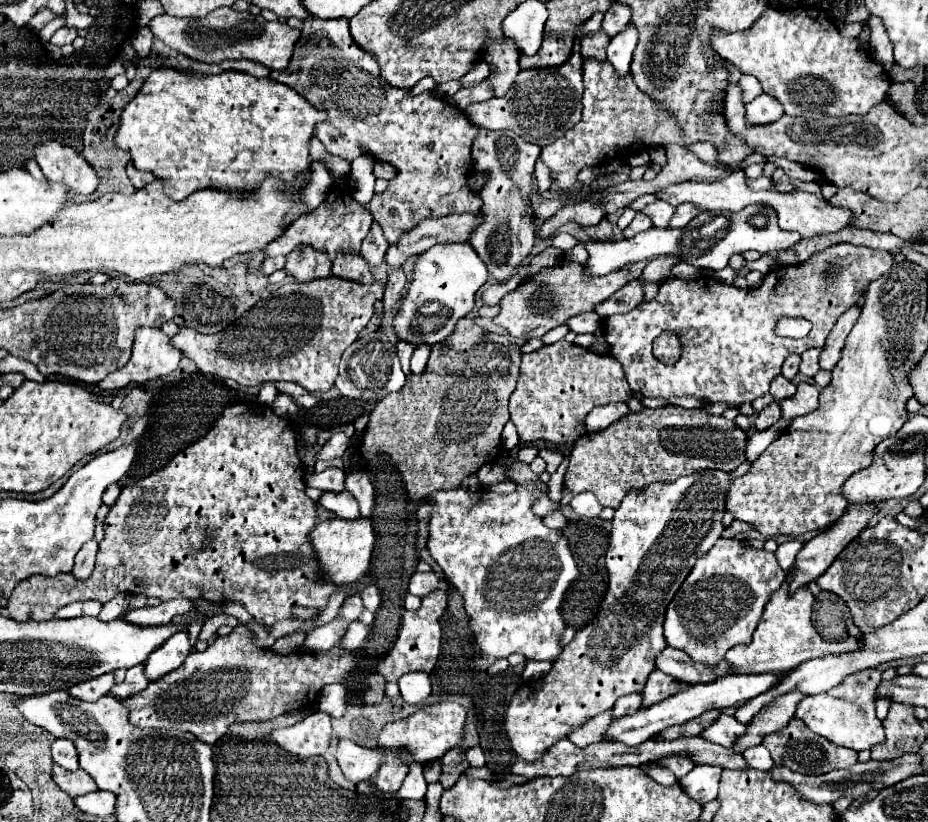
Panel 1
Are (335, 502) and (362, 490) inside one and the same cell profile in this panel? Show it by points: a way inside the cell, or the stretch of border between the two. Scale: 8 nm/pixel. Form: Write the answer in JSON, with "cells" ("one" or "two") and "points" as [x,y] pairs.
{"cells":"two","points":[[345,490],[348,491],[348,493],[351,493],[356,498],[356,501],[358,501],[362,518]]}

